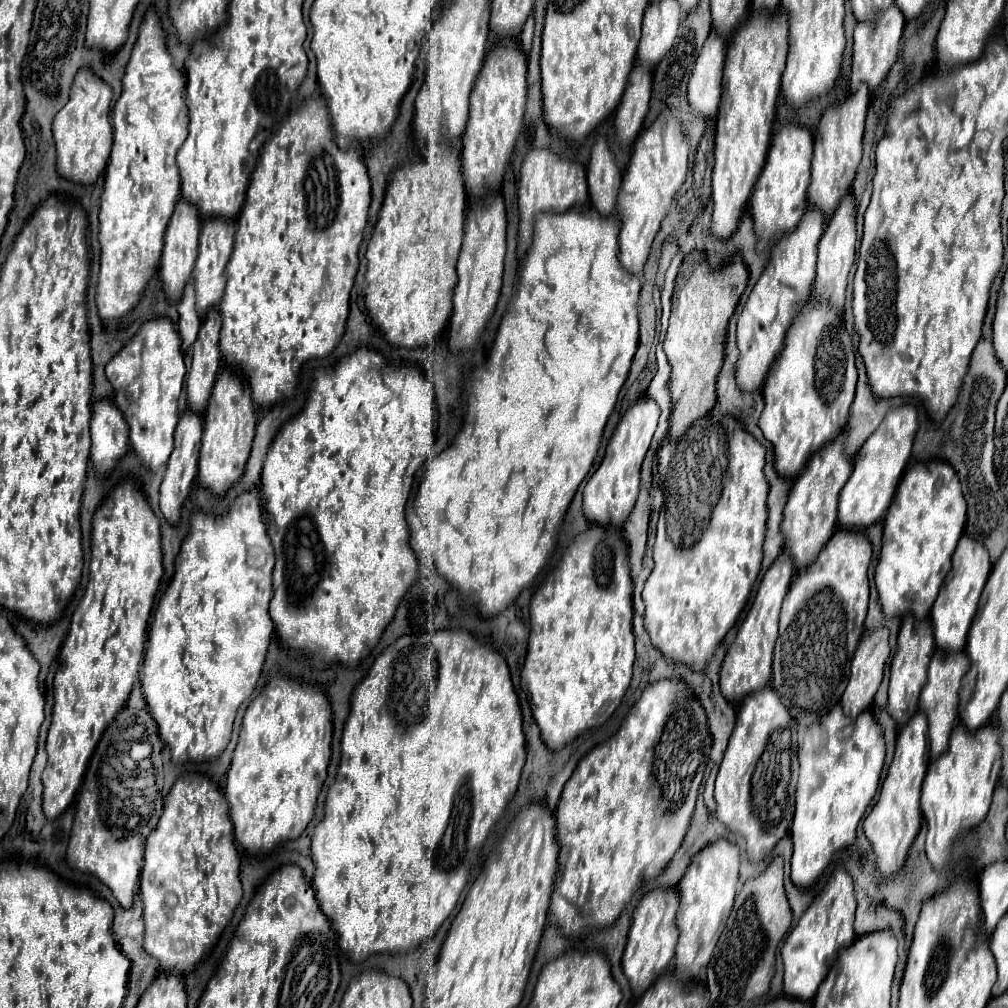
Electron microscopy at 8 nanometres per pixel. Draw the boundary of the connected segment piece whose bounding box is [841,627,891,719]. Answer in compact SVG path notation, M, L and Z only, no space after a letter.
M877 627L873 631L865 631L863 633L863 639L859 641L859 647L855 651L855 657L851 661L851 675L849 675L849 683L843 691L843 697L841 697L841 707L843 707L843 713L851 719L855 719L855 715L859 715L861 711L869 709L871 703L873 703L873 697L875 697L875 691L883 679L883 669L885 669L885 663L887 663L887 657L891 653L889 649L889 641L887 641L887 629L885 627Z

